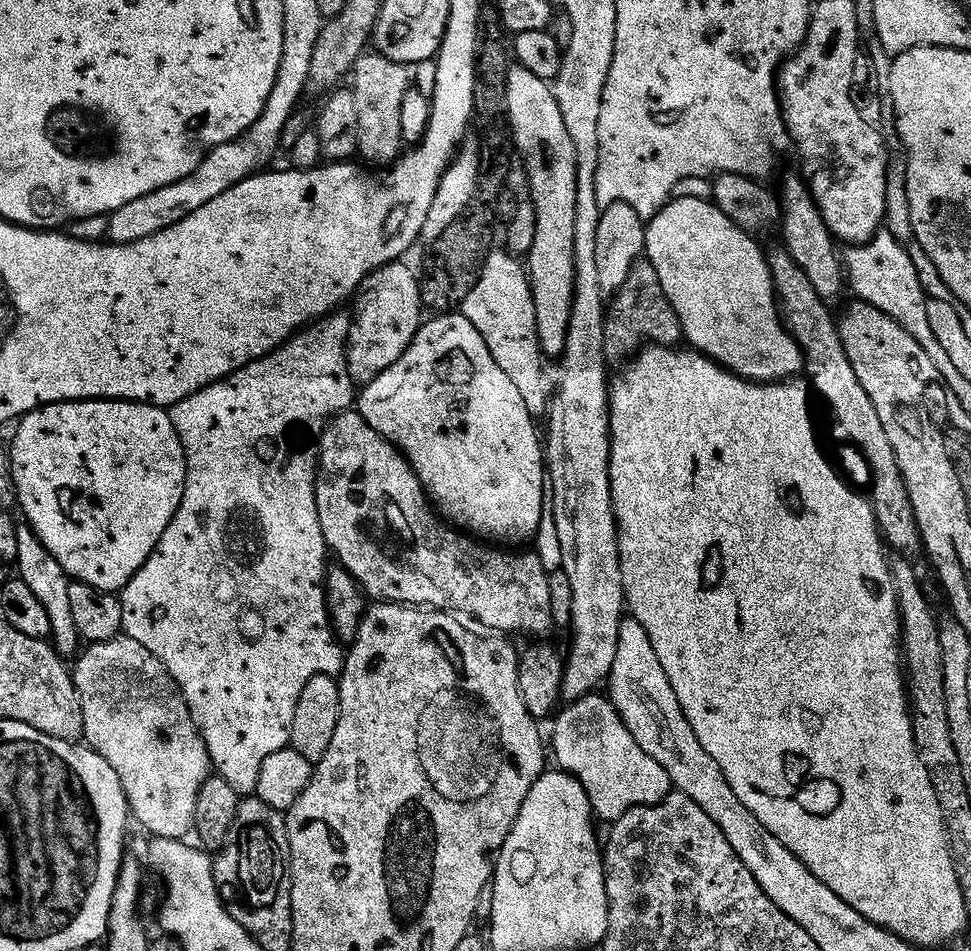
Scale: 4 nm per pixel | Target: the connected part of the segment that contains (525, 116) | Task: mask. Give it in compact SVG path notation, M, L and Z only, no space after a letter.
M519 66L508 69L506 86L506 117L510 140L516 143L516 152L524 163L528 175L528 188L532 191L530 202L536 211L534 246L526 257L526 271L532 286L532 305L536 308L536 333L540 339L540 351L548 358L559 358L566 350L566 334L570 330L570 310L576 293L576 259L574 258L574 214L578 206L578 162L574 142L566 134L566 122L562 122L562 110L558 110L556 93L549 81L530 74Z

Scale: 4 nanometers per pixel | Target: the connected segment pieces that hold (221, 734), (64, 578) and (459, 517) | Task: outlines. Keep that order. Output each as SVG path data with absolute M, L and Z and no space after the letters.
M344 310L337 311L335 314L297 332L288 343L277 348L275 352L270 353L268 356L265 356L263 360L252 361L252 363L247 364L241 372L235 372L233 376L227 376L226 379L219 380L217 384L211 384L209 388L202 389L198 394L194 394L190 398L178 402L171 408L170 415L174 422L174 430L178 430L178 438L184 447L184 457L186 458L186 466L188 467L184 497L180 503L178 514L170 522L166 534L162 534L162 538L158 542L154 554L145 562L142 566L142 570L138 572L135 578L126 585L123 592L119 593L120 605L122 606L122 620L124 622L123 635L127 637L127 639L138 642L142 646L146 646L146 650L150 650L150 654L154 654L162 663L164 663L166 670L172 675L176 685L180 687L181 696L183 696L184 701L188 703L188 709L208 747L213 769L218 773L219 779L224 780L230 786L234 786L234 790L242 798L251 797L253 793L255 793L256 787L258 786L258 774L262 774L262 762L266 762L266 758L270 758L270 754L278 754L278 750L282 750L291 745L294 714L298 710L298 702L302 698L302 690L306 690L306 682L310 682L310 678L314 678L321 674L339 674L344 671L346 652L342 647L341 641L338 639L337 633L334 631L332 618L328 611L326 573L330 568L330 564L327 564L327 560L330 560L330 549L326 542L326 538L322 534L322 522L318 518L318 502L316 501L318 452L314 445L317 443L318 438L324 435L324 430L328 427L330 421L339 416L341 412L349 411L349 409L353 407L354 401L358 396L357 389L354 387L350 374L348 373L348 335L352 329L352 322L353 317L351 315L347 316L347 314L344 313Z
M18 527L18 554L19 558L14 564L15 567L20 567L19 579L24 580L26 586L30 586L30 591L38 598L38 602L42 602L52 627L51 643L61 656L71 658L76 651L79 653L82 648L80 631L74 624L74 613L70 607L70 586L73 581L68 572L62 570L58 558L54 558L54 554L50 554L50 550L46 550L46 546L37 538L31 527Z
M440 314L432 321L421 323L419 332L412 339L412 345L374 382L363 385L358 396L358 411L361 418L370 425L378 434L382 434L384 440L388 440L400 451L400 455L412 465L416 476L420 479L420 485L428 493L428 499L434 505L435 511L449 525L455 526L461 533L471 534L484 542L491 542L496 546L524 546L535 537L540 528L542 518L546 515L546 452L542 447L542 436L536 433L537 421L526 410L526 402L522 402L522 394L510 382L510 377L494 362L494 354L490 354L490 346L474 330L474 322L470 322L462 314Z

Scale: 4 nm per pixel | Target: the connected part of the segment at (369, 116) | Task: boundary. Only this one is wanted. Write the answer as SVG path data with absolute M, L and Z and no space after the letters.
M375 50L358 58L350 83L358 102L358 156L365 165L391 166L402 155L405 147L402 138L402 98L413 83L408 72L411 72L409 65L394 62Z

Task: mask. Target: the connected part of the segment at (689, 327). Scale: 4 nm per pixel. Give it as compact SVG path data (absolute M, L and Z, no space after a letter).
M682 198L665 204L647 221L644 250L646 259L658 272L658 282L662 282L670 306L674 306L674 314L678 314L683 339L689 340L695 351L754 384L787 382L801 375L804 356L780 318L765 251L752 240L755 239L720 212L714 203Z

